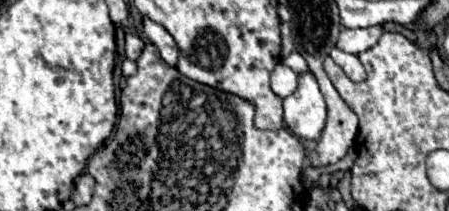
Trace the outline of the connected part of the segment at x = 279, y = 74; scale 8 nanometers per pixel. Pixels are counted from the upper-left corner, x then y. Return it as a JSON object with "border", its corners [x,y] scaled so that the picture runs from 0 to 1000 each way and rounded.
{"border":[[[621,299],[604,346],[604,422],[626,469],[644,460],[661,422],[661,355],[630,299]]]}

